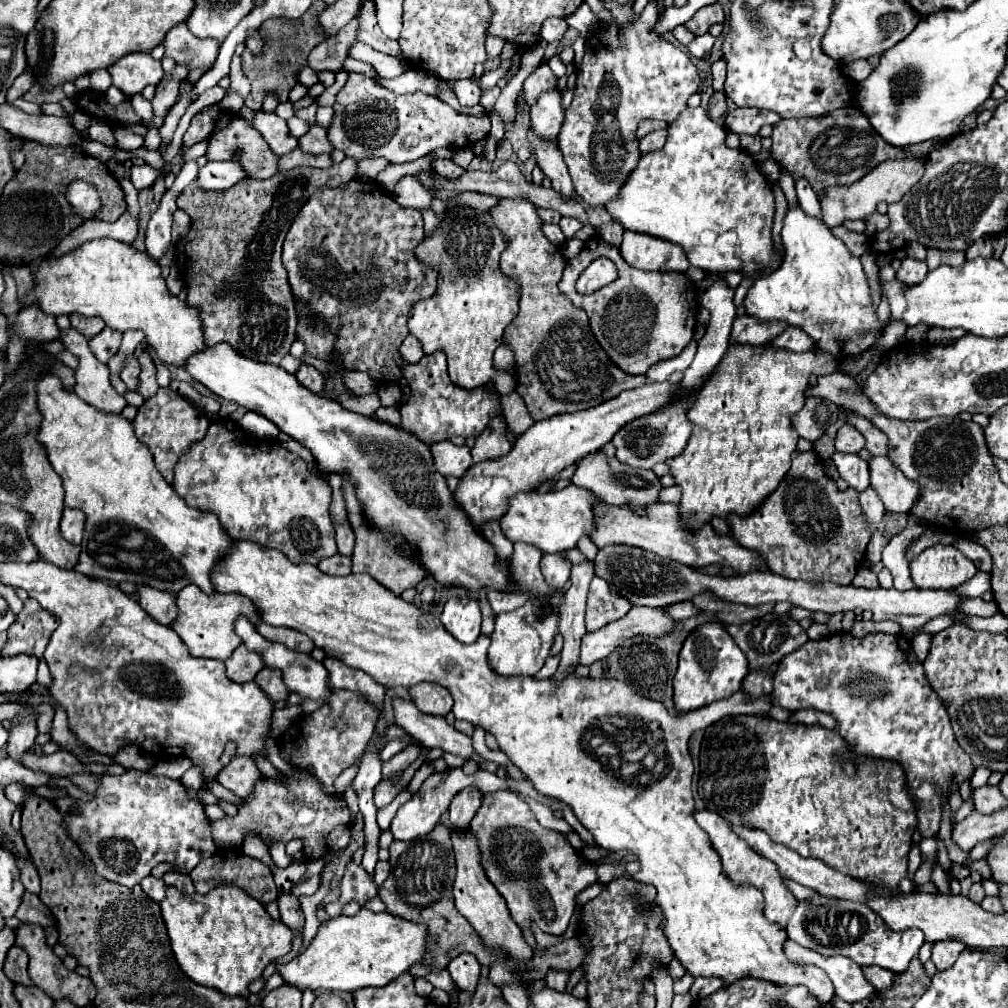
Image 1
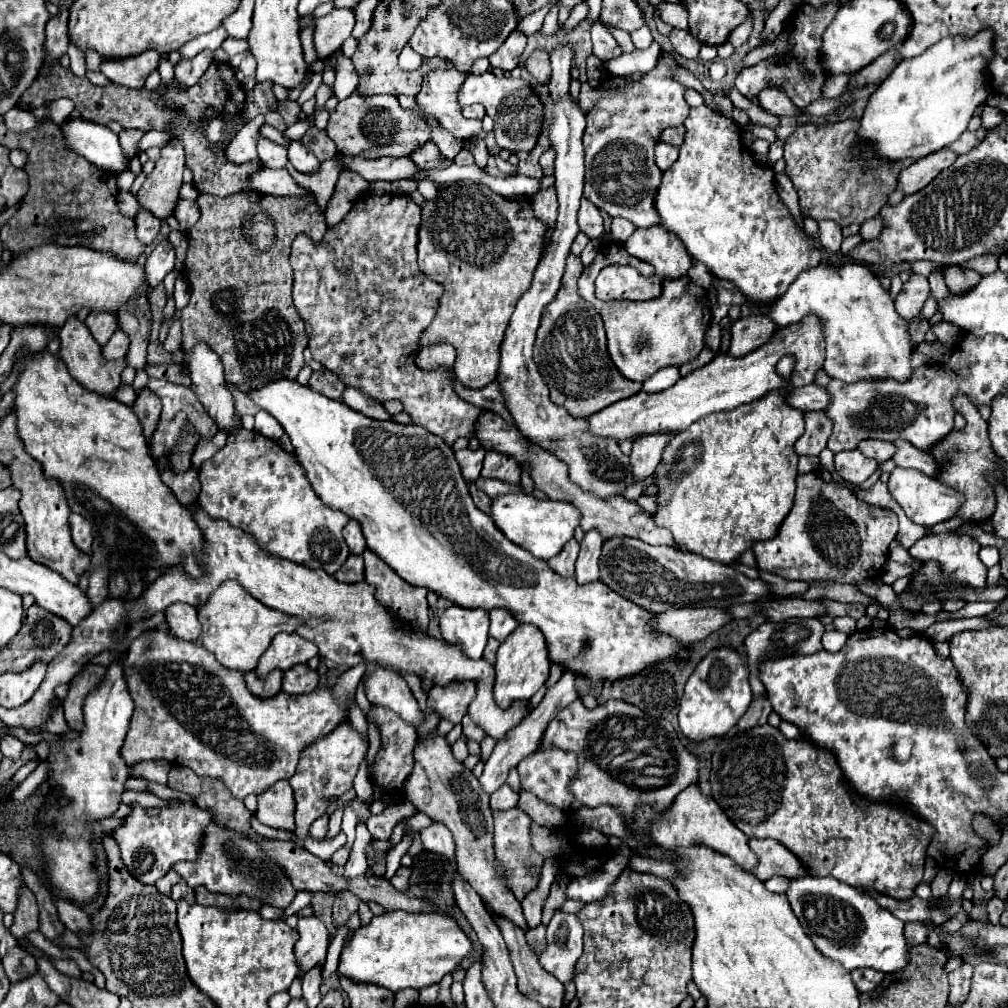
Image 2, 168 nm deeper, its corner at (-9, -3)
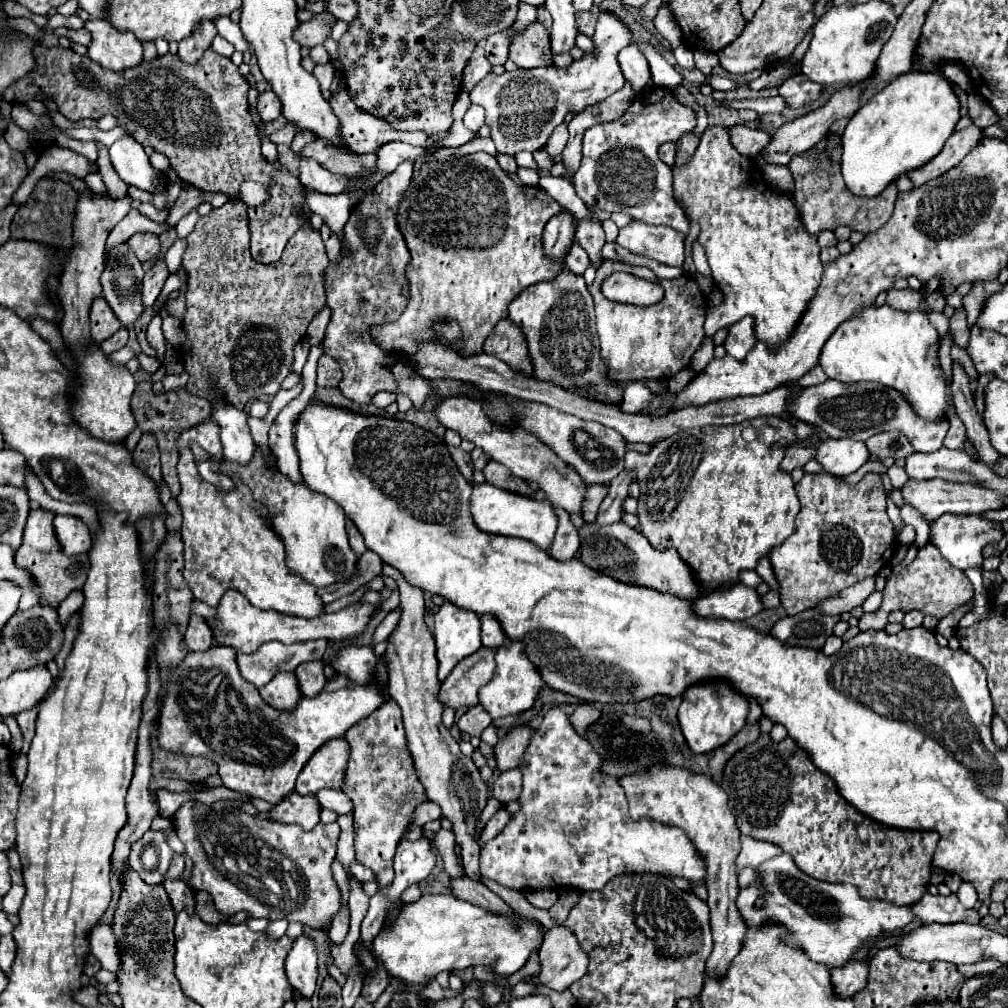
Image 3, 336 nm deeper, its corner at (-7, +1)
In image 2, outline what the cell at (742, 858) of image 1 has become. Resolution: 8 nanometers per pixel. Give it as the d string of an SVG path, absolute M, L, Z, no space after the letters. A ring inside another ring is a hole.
M688 786L678 794L674 804L668 810L656 812L652 806L640 806L634 812L634 830L648 834L658 846L672 848L672 846L706 846L732 858L740 868L752 870L756 866L754 852L748 848L748 838L722 814L722 808L714 802L714 798L700 792L698 786Z

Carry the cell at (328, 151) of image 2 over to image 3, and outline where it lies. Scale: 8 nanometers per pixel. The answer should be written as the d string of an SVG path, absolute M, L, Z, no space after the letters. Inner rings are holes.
M306 130L306 132L298 132L296 136L294 136L294 140L292 140L292 150L298 154L308 142L316 142L316 136L310 132L310 130Z

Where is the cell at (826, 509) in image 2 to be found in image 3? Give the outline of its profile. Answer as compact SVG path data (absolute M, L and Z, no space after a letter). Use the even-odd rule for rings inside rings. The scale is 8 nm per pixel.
M826 472L804 474L804 478L796 484L796 494L802 506L798 514L798 526L792 532L792 536L788 536L780 546L772 548L772 552L768 554L774 568L774 576L780 584L780 600L788 614L798 614L802 610L814 608L818 600L830 598L836 592L868 576L876 576L896 552L894 524L886 514L886 494L878 474L866 474L854 486L842 484L838 476Z

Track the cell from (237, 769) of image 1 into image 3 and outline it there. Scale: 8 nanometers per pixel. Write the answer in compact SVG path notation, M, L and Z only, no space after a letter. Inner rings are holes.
M292 792L284 800L272 806L272 810L268 812L268 820L284 822L284 824L298 824L304 830L312 830L320 822L318 814L320 814L320 806L314 798Z

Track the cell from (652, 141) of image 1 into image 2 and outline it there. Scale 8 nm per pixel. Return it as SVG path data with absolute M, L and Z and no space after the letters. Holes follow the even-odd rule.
M658 142L656 146L656 164L660 170L668 170L678 158L678 148L676 146L670 146L670 144L664 144L664 142Z

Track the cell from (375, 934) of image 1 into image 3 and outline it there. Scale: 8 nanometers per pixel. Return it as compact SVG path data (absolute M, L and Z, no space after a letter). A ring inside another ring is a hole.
M428 894L418 902L404 904L394 920L386 920L370 950L392 978L416 986L434 980L442 970L454 972L472 966L494 966L498 974L510 976L526 964L530 952L538 950L540 944L542 932L534 920L518 918L518 926L514 926L506 918L456 896Z

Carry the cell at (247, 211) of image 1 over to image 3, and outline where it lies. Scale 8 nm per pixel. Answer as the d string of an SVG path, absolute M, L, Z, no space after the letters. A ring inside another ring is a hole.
M229 201L220 206L220 208L214 208L208 216L202 216L198 218L192 234L186 238L188 240L188 248L184 252L184 268L186 268L186 274L190 272L190 278L188 278L188 288L186 288L186 312L184 312L184 318L182 318L182 328L186 332L186 342L180 346L178 350L178 356L180 356L180 362L184 364L184 370L190 374L190 380L186 384L186 390L198 398L208 398L206 396L206 386L212 384L218 384L224 394L226 394L226 400L230 404L234 404L236 408L244 410L244 404L250 402L250 400L258 400L260 396L274 396L280 388L282 388L282 380L292 372L292 362L294 362L294 346L306 336L306 328L308 324L312 322L312 318L324 308L326 304L326 296L324 296L324 286L322 286L322 274L324 274L324 268L328 266L328 256L326 256L326 250L324 250L324 242L320 238L320 232L312 228L308 216L302 212L300 216L304 220L302 228L296 230L296 234L288 240L288 246L284 248L284 254L278 262L272 262L272 264L258 264L252 256L250 256L250 235L247 226L248 215L247 206L241 201ZM241 221L246 221L246 225L241 226ZM260 328L262 330L274 330L276 334L260 334Z

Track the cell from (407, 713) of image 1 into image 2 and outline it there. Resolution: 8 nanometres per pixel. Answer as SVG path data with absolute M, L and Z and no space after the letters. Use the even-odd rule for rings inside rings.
M378 666L370 676L362 678L366 698L372 706L384 706L406 718L412 726L422 724L422 712L416 698L412 696L406 680L388 668Z

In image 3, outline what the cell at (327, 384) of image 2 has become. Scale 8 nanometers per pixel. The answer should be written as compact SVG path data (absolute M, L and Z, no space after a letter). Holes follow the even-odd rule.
M322 354L318 360L318 378L316 378L318 388L338 388L340 378L342 378L340 366L336 366L332 358Z

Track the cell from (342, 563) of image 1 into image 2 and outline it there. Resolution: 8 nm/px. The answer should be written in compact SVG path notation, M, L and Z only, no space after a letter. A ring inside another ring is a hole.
M348 556L348 562L338 570L336 578L346 584L356 584L364 580L364 560L362 556Z

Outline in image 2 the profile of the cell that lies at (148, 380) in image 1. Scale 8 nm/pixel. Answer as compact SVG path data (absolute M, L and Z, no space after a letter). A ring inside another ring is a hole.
M142 390L142 394L136 398L132 410L134 410L134 414L138 416L138 420L142 424L142 432L146 436L146 440L150 442L152 434L156 432L160 412L162 412L162 404L158 402L158 396L152 394L150 390Z

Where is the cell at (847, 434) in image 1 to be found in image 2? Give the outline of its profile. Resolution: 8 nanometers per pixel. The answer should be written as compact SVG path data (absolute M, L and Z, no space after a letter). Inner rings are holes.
M866 440L858 444L858 450L862 454L866 454L868 458L874 458L878 464L890 460L896 452L896 446L892 442L884 442L884 440Z

